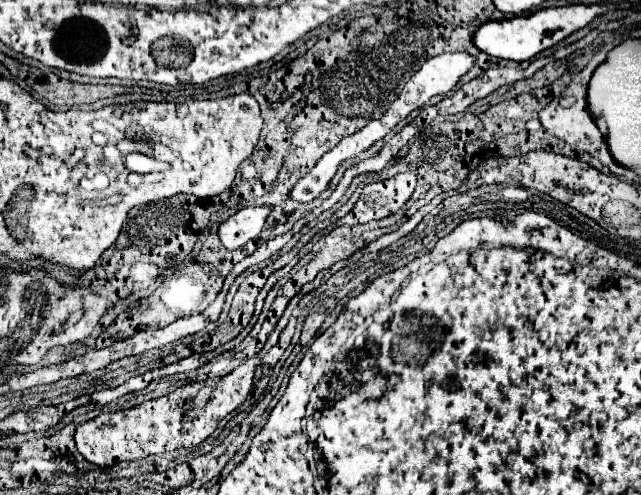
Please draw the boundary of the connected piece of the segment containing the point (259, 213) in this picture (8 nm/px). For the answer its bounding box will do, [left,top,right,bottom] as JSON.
[218,206,272,250]

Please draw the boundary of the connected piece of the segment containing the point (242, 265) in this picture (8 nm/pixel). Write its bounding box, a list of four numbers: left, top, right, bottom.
[220,236,284,296]

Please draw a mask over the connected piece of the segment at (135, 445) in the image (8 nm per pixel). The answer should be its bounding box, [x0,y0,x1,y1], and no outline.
[76,328,282,466]

